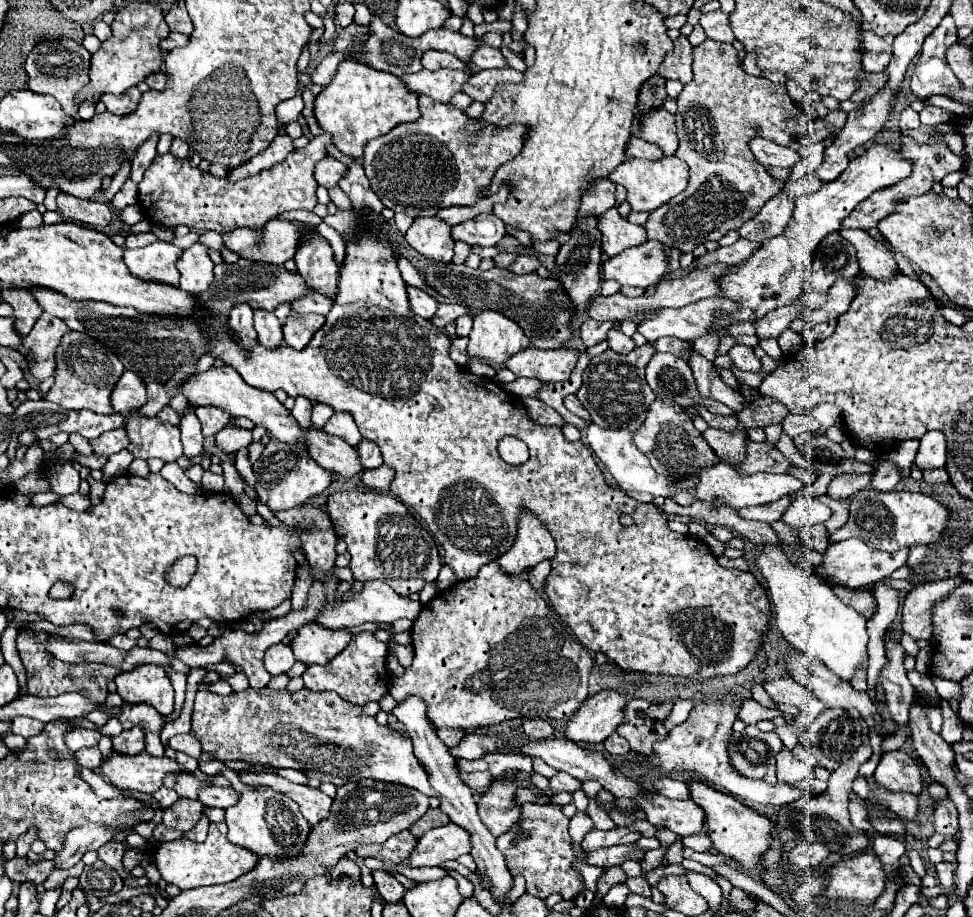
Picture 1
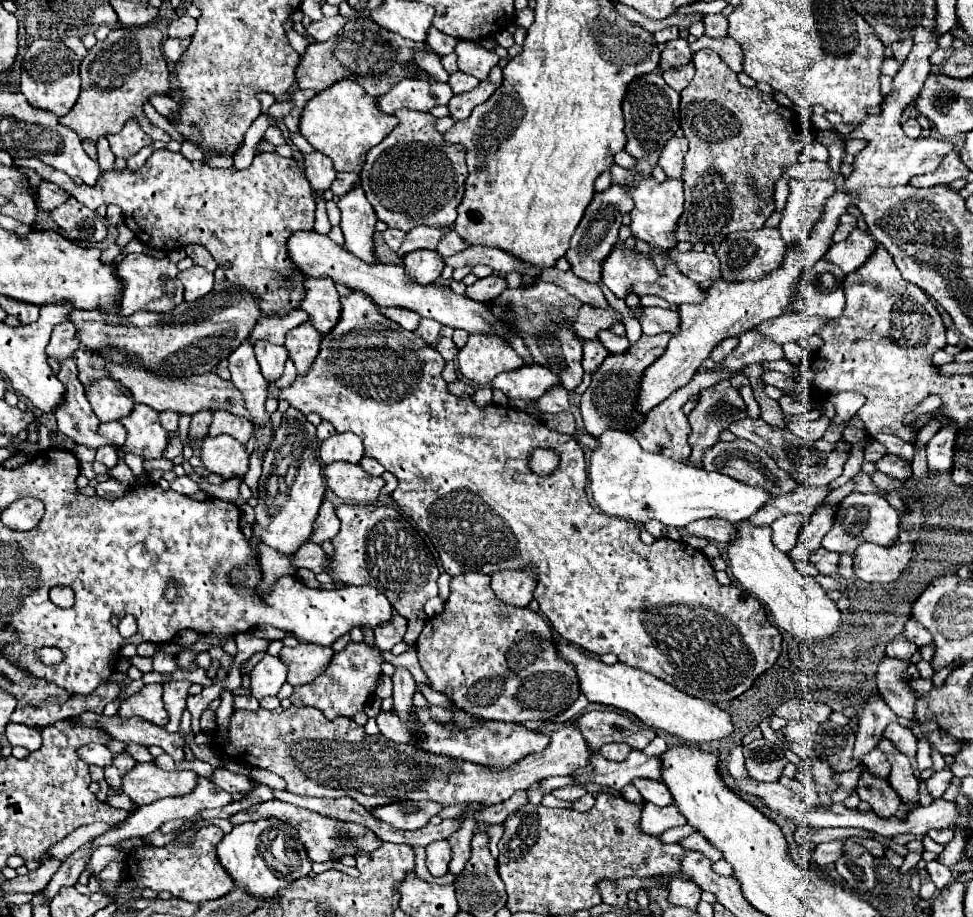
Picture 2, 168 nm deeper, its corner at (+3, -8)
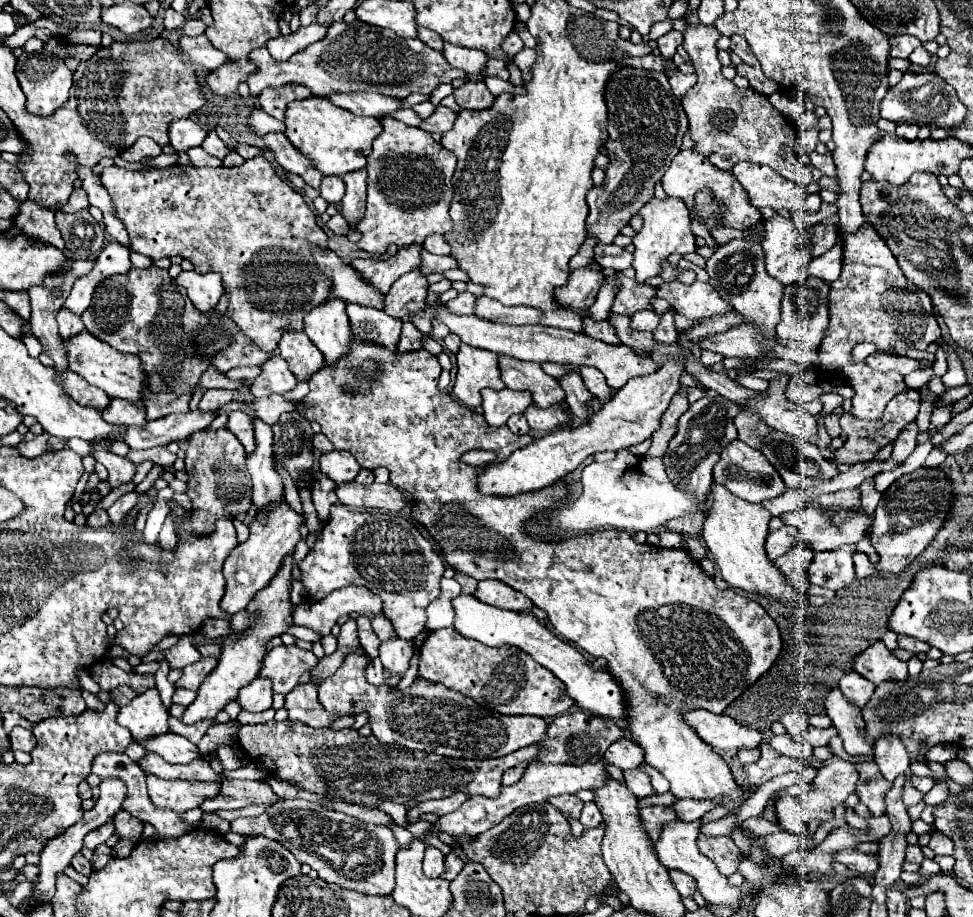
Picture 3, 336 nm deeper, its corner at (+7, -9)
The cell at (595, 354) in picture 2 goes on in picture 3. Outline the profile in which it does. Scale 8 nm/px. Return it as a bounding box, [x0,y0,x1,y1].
[580,366,610,400]

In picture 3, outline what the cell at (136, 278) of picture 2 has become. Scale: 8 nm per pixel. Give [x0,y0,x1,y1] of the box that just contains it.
[80,268,210,420]

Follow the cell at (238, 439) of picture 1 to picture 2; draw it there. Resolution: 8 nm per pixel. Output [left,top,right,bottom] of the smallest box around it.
[202,435,250,481]

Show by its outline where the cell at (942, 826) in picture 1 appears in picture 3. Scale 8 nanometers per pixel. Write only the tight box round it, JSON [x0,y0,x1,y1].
[928,832,952,854]

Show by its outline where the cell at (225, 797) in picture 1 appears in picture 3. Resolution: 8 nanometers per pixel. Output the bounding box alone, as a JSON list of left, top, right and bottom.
[230,800,398,894]

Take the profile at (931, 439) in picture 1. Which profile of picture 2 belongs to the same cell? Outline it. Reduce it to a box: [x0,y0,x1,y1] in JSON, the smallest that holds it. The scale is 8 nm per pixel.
[926,425,956,471]

